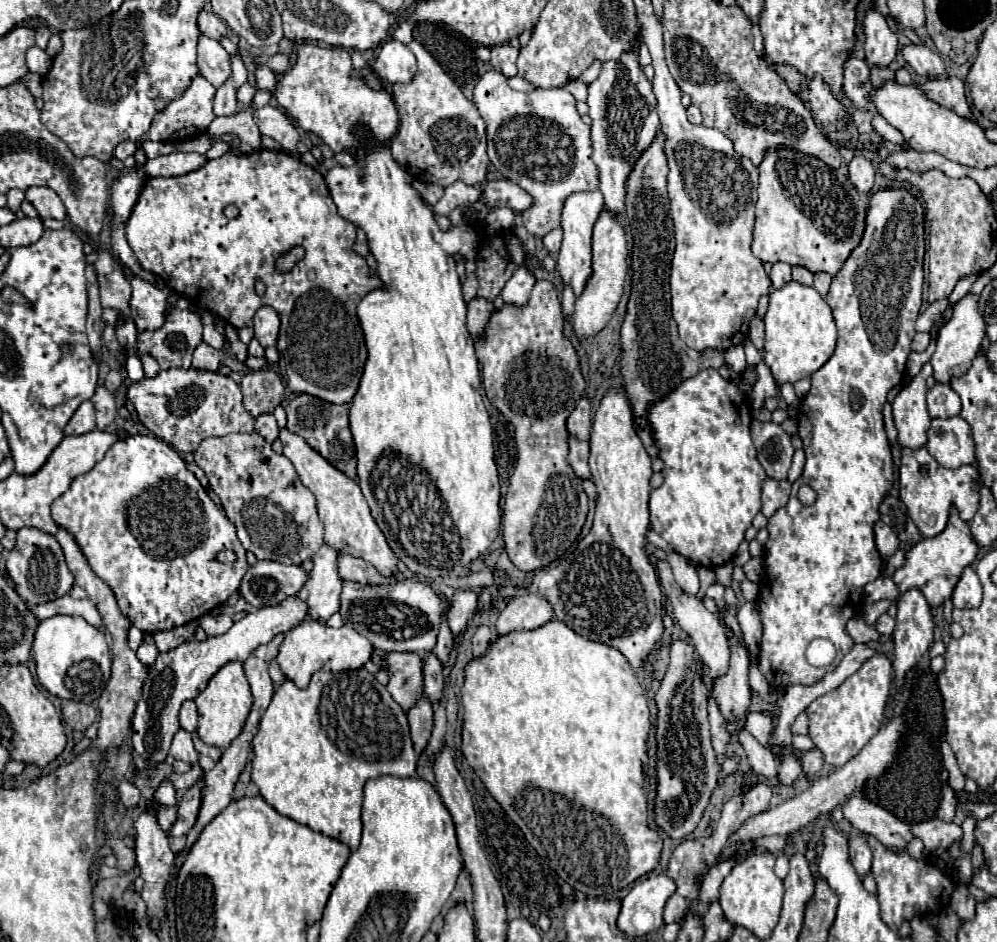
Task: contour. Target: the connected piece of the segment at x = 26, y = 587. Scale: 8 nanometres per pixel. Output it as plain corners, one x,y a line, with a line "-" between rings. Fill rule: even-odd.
37,528
17,530
17,544
7,556
7,574
15,582
17,594
29,604
45,604
65,596
73,588
73,574
67,568
63,550
53,534
47,534

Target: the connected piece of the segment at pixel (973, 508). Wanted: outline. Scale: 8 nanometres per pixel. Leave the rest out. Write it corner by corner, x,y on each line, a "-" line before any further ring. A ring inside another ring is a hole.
925,448
903,450
899,468
899,488
901,488
901,500
907,506
909,516
913,518
913,522
917,524
919,532
925,538
933,538
945,530
951,506
959,510
965,522
971,522
975,512
979,510
981,484
977,468
975,466
961,466
955,470
943,468

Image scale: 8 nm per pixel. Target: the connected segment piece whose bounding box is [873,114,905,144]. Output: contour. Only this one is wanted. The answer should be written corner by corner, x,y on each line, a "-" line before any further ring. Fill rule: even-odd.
879,114
873,118
873,128
875,128
875,132
879,132
885,140
889,140
893,144
903,144
905,142
903,134
897,128
893,128
889,122
885,122
885,118
881,118

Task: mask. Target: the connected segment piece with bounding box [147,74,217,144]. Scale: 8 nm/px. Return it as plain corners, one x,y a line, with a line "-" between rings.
197,74
193,78
193,82
189,84
189,88
179,98
171,100
163,110
159,110
155,114
147,138
153,142
175,142
175,144
179,144
183,140
191,140
191,138
205,134
209,124
215,120
215,112
213,112
215,92
217,92
215,86
209,84
201,74

